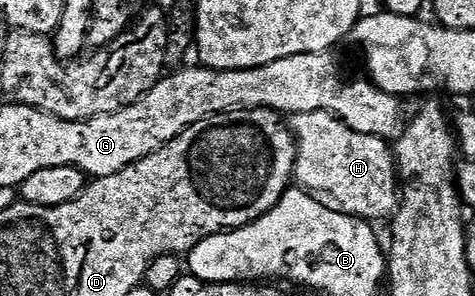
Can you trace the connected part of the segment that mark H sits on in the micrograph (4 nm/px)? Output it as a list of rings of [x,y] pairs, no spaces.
[[[329,112],[296,113],[292,116],[293,129],[299,139],[299,159],[293,169],[296,181],[304,190],[329,197],[332,208],[339,213],[358,217],[360,220],[388,220],[395,216],[402,204],[401,185],[398,168],[395,163],[394,150],[380,136],[363,135],[353,131],[344,121]]]

